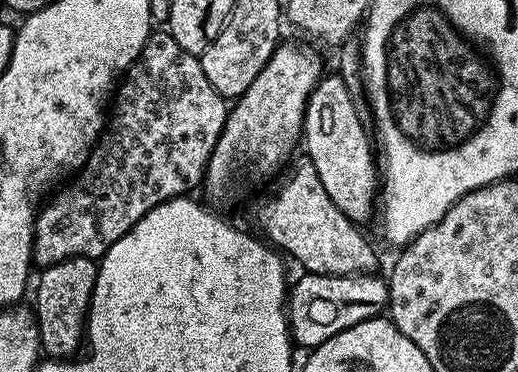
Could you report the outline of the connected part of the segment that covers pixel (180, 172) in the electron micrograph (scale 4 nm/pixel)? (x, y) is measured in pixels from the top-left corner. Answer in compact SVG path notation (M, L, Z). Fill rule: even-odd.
M166 30L152 31L141 50L141 54L133 64L128 66L113 93L113 103L109 108L109 119L106 121L99 139L95 141L95 147L87 153L78 171L62 185L64 188L51 201L48 199L40 207L35 218L35 241L31 247L34 263L39 266L46 266L68 260L74 256L84 256L90 260L98 261L122 236L129 234L129 230L133 230L133 226L137 226L137 222L141 222L141 218L145 218L145 214L149 214L149 210L153 210L158 204L164 204L166 200L183 198L194 193L191 191L198 184L204 183L207 163L221 138L228 111L228 101L221 94L217 94L217 90L213 90L213 86L209 83L209 78L205 78L205 70L201 70L199 57L189 54L189 50L181 50L181 46L177 46L177 42L170 32Z

